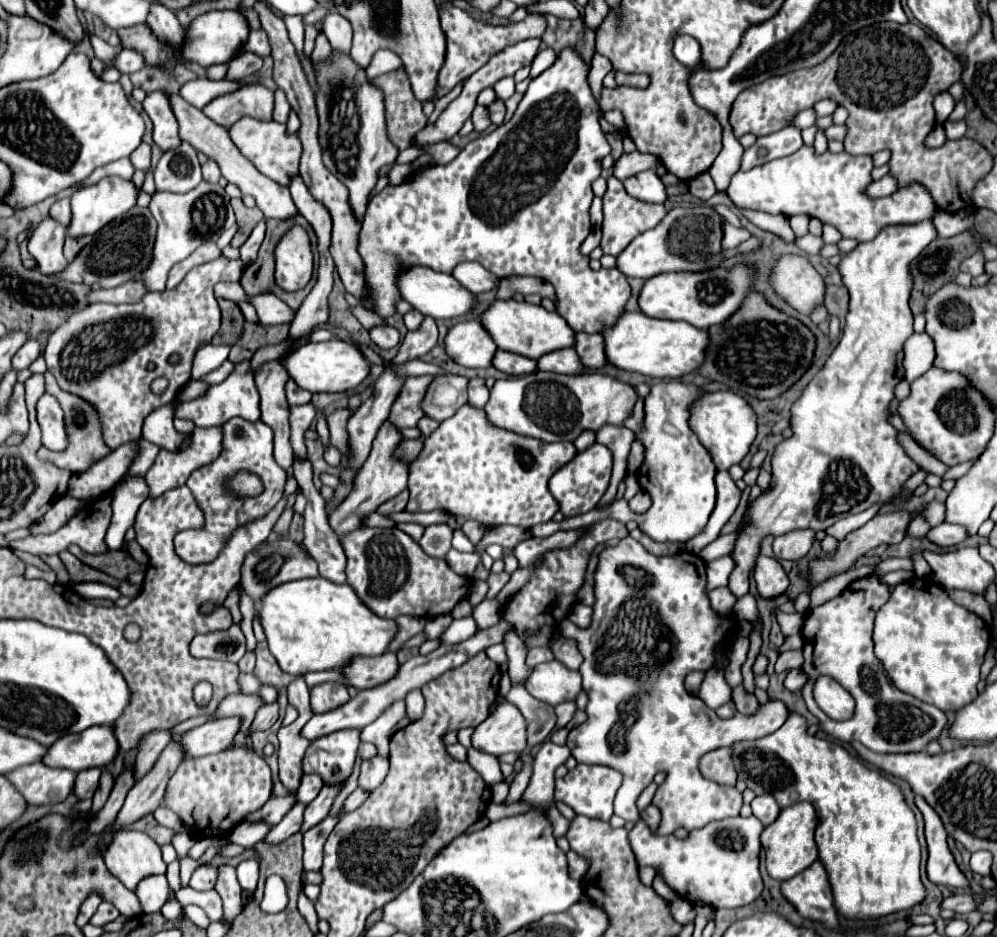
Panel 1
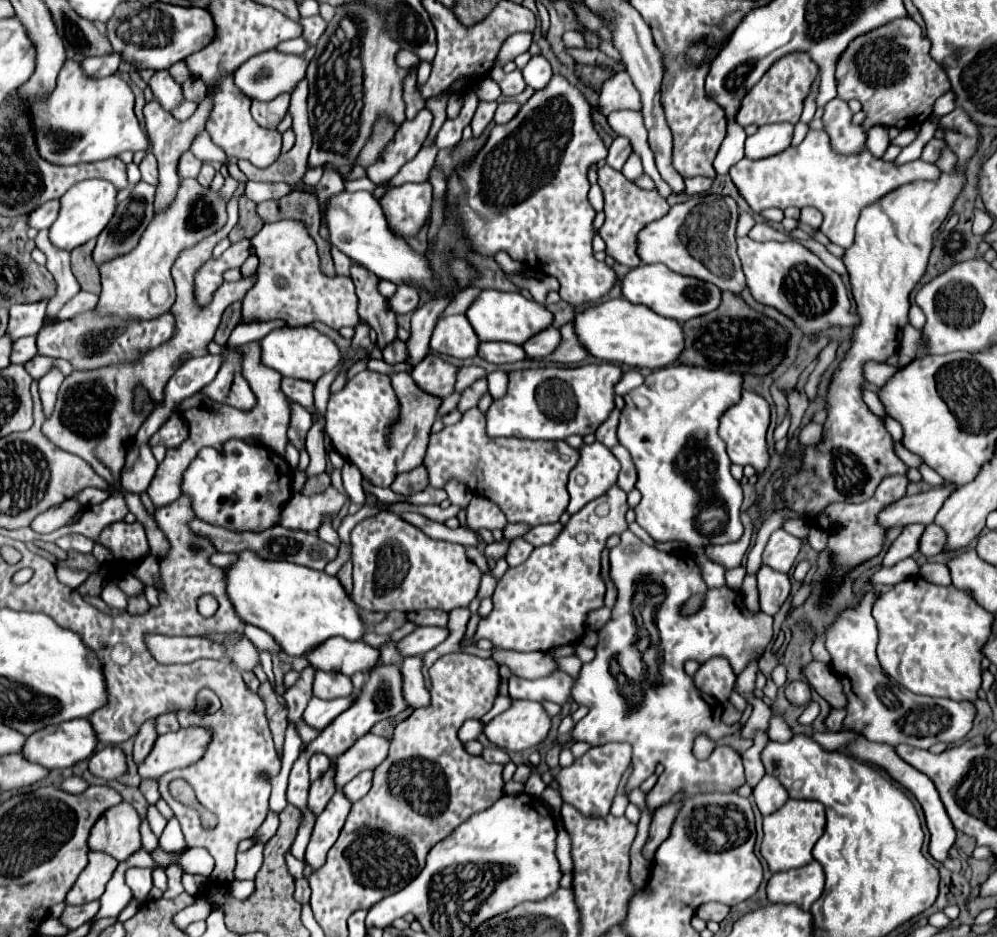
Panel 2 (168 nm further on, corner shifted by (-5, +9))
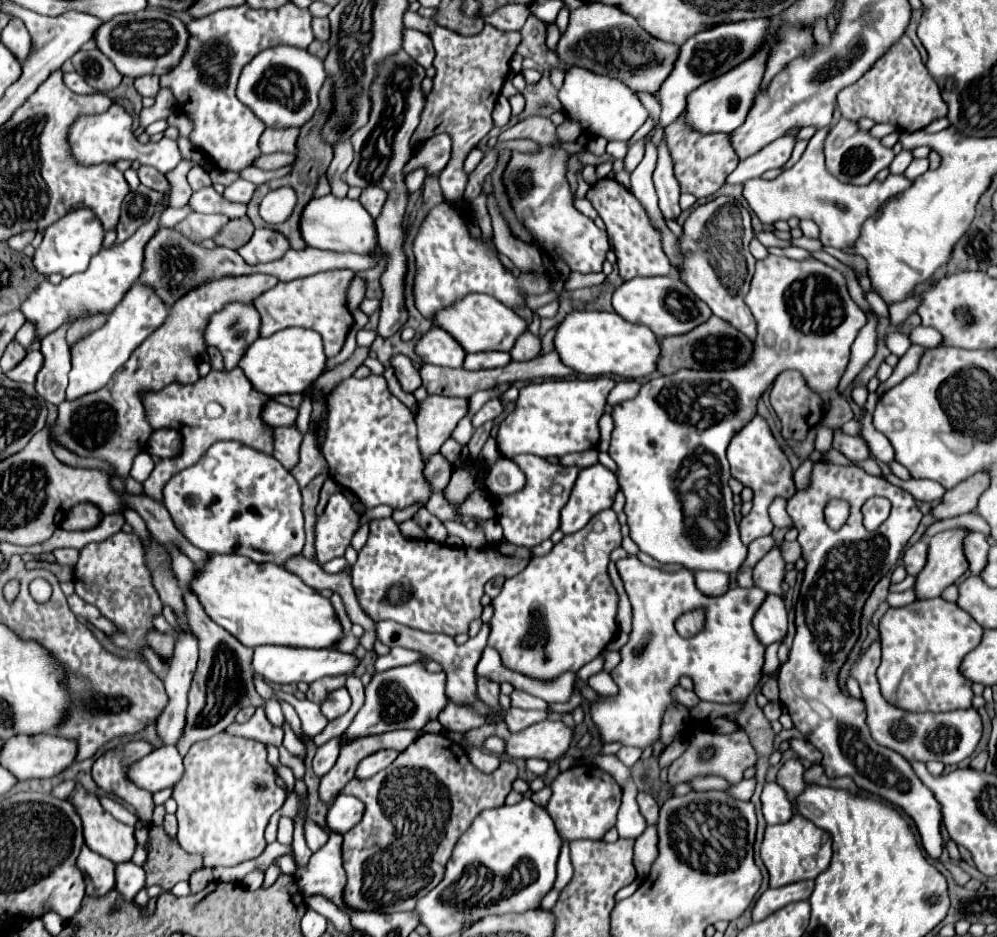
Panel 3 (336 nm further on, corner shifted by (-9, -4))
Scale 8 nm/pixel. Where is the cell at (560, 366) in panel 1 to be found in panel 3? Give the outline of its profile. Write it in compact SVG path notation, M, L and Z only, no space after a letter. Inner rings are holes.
M525 332L523 336L519 336L519 340L515 342L515 348L511 350L511 358L517 362L525 362L525 360L533 360L541 354L541 340L539 336Z

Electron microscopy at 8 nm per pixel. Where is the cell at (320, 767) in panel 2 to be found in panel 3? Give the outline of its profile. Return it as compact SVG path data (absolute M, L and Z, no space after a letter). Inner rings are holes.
M333 738L327 744L323 744L321 748L317 748L317 754L313 758L313 772L319 778L323 778L333 768L337 756L339 756L339 738Z

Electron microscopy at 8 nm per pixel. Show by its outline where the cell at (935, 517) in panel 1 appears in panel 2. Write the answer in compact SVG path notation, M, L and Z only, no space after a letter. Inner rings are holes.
M941 485L937 489L917 493L913 497L899 499L895 505L889 505L881 515L879 523L887 529L891 527L905 527L909 523L933 523L937 511L943 507L945 499L957 489L957 485Z

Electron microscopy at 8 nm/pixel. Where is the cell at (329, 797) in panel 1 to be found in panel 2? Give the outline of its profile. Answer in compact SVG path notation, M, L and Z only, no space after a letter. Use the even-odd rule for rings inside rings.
M367 733L357 739L343 755L335 759L335 783L343 787L349 783L357 773L375 769L389 751L389 741L381 735Z

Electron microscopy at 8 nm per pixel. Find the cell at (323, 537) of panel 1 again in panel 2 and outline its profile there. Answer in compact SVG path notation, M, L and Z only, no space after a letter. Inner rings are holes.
M291 401L291 427L287 431L287 437L291 443L295 443L297 449L301 449L305 445L305 435L311 427L311 413L303 407L299 407L299 403Z

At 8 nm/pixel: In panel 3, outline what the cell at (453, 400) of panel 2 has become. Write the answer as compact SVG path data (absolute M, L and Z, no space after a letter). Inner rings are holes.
M481 390L481 392L475 392L475 394L469 398L469 416L477 414L477 412L481 410L481 406L483 406L489 398L495 398L495 396L499 396L499 394L493 392L493 390Z

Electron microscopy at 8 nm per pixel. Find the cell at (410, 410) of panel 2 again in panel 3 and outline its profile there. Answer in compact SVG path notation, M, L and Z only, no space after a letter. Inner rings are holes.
M427 396L417 402L415 422L419 428L419 450L423 462L439 452L441 444L451 436L463 416L467 416L467 400Z

